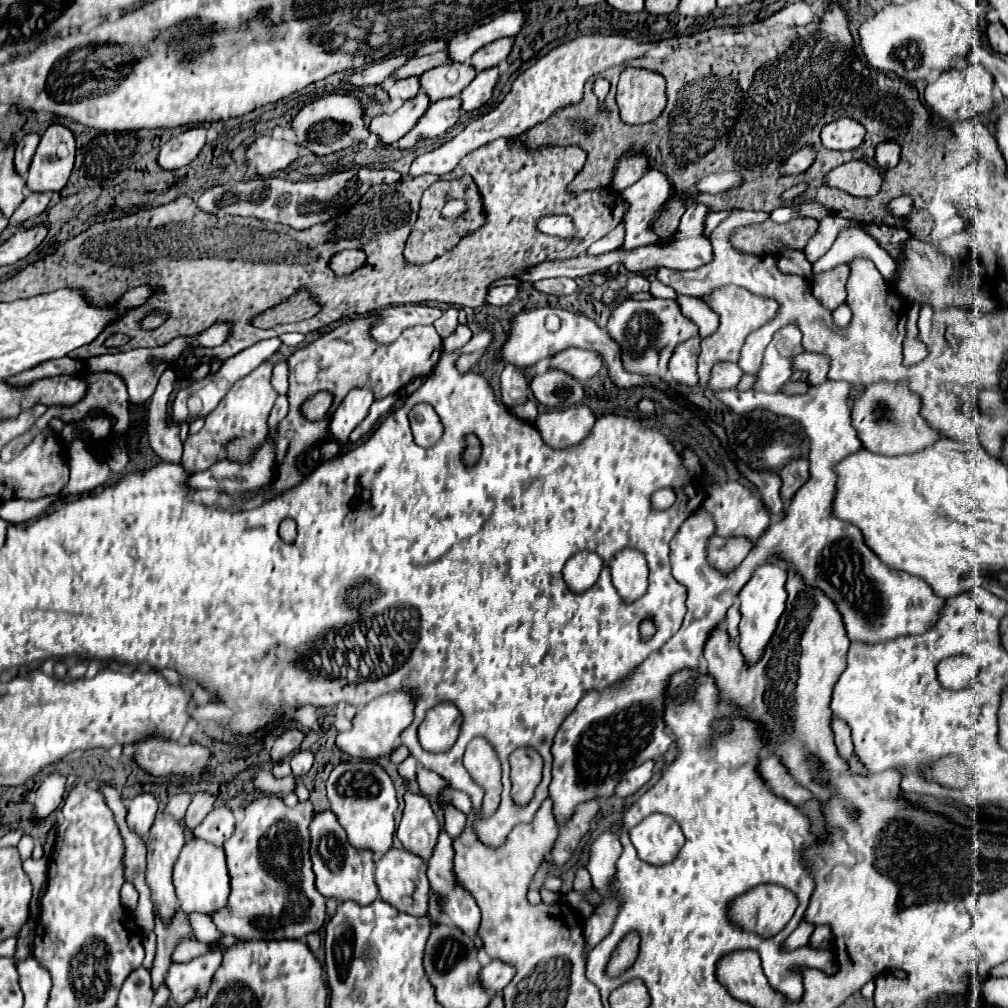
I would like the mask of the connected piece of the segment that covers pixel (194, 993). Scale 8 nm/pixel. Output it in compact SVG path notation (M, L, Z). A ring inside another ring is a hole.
M220 951L200 955L188 963L172 963L166 977L166 985L170 989L172 999L180 1007L190 1003L190 999L204 999L206 991L210 989L210 979L214 977L214 971L220 967L220 963Z

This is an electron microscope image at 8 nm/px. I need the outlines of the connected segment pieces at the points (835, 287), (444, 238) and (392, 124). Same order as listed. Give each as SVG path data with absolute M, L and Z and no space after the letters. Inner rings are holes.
M846 263L834 267L828 273L821 273L814 283L814 297L830 311L840 307L846 301L846 281L850 275L850 267Z
M464 175L460 179L454 181L436 181L434 185L430 185L420 201L420 213L418 213L418 221L408 237L406 249L404 249L404 257L408 263L428 263L440 255L444 255L448 249L452 249L454 245L458 245L458 241L468 235L470 231L476 231L484 221L482 215L482 199L480 193L476 189L476 183L470 179L470 175ZM454 195L454 199L464 199L468 203L468 211L456 219L446 219L442 217L442 207L446 205L446 201Z
M418 91L416 97L412 97L410 101L404 101L402 107L398 107L394 113L384 113L384 115L378 115L370 121L370 131L380 135L382 143L390 145L390 143L396 143L402 135L406 135L406 131L410 131L422 113L428 111L428 105L430 105L430 99L426 95L426 91Z

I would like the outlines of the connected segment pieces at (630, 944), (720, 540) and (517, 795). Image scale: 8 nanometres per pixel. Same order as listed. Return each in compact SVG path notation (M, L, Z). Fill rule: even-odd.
M630 931L628 935L624 935L622 943L618 943L618 947L614 949L614 955L610 957L610 963L606 967L606 973L610 977L622 975L634 965L634 959L638 957L638 943L640 943L640 939L638 939L636 931Z
M712 535L706 555L712 567L718 567L718 571L726 574L734 571L738 563L742 563L742 559L748 555L750 549L752 549L752 543L748 539L740 539L740 537L724 539L724 537Z
M520 747L510 755L512 797L516 803L528 803L542 779L542 757L532 747Z

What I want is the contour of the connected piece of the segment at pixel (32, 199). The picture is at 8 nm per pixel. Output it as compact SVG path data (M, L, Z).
M28 193L26 199L20 203L18 211L14 211L14 215L10 219L24 223L26 219L40 215L48 207L48 201L50 201L50 197L46 197L46 193Z

